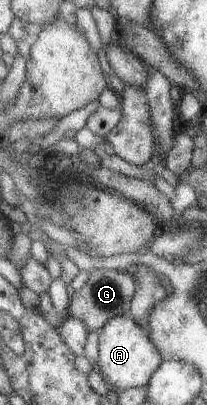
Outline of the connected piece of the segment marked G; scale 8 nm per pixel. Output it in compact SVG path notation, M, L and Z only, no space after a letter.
M94 268L86 283L78 291L70 290L67 312L70 317L84 322L86 331L98 332L110 318L128 315L133 298L134 282L132 271L116 271L106 268Z

